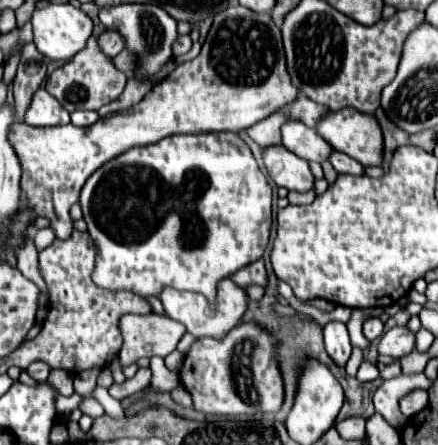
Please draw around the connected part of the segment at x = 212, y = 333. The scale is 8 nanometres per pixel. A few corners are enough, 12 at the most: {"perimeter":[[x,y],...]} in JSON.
{"perimeter":[[229,278],[217,308],[197,292],[165,288],[167,316],[195,338],[221,340],[247,312],[247,292]]}

